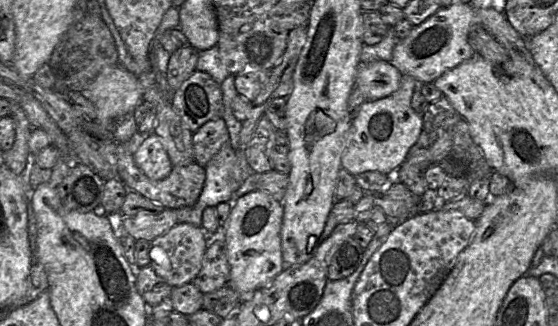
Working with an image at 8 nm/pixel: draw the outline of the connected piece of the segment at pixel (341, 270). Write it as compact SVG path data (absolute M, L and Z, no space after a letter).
M348 238L334 253L328 266L327 279L341 280L351 275L359 266L363 254L363 248L355 241Z

